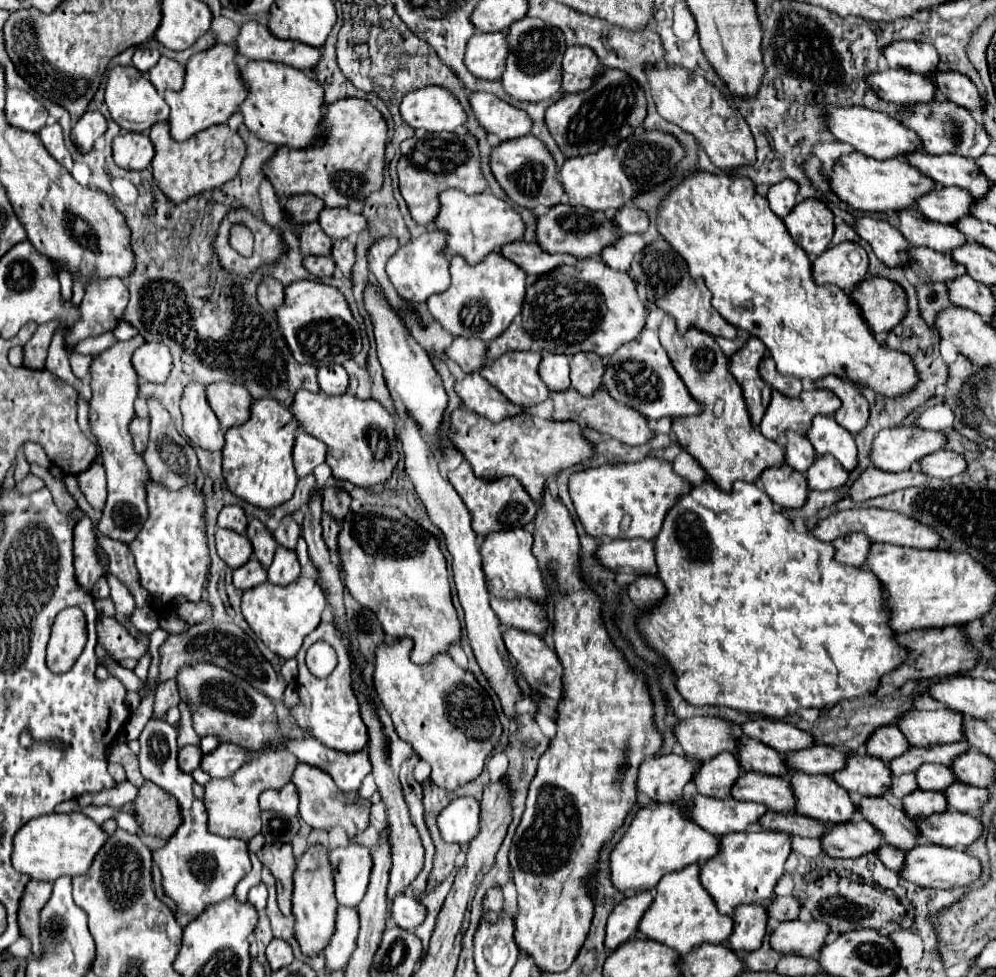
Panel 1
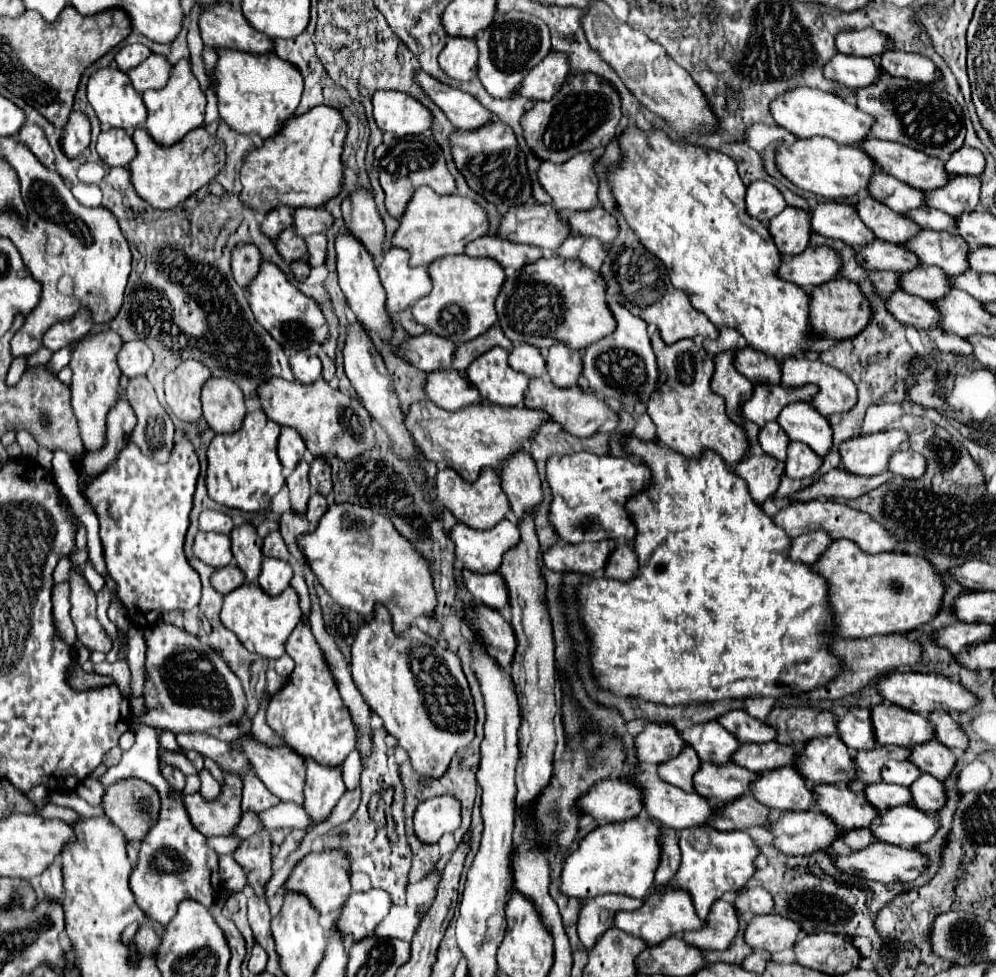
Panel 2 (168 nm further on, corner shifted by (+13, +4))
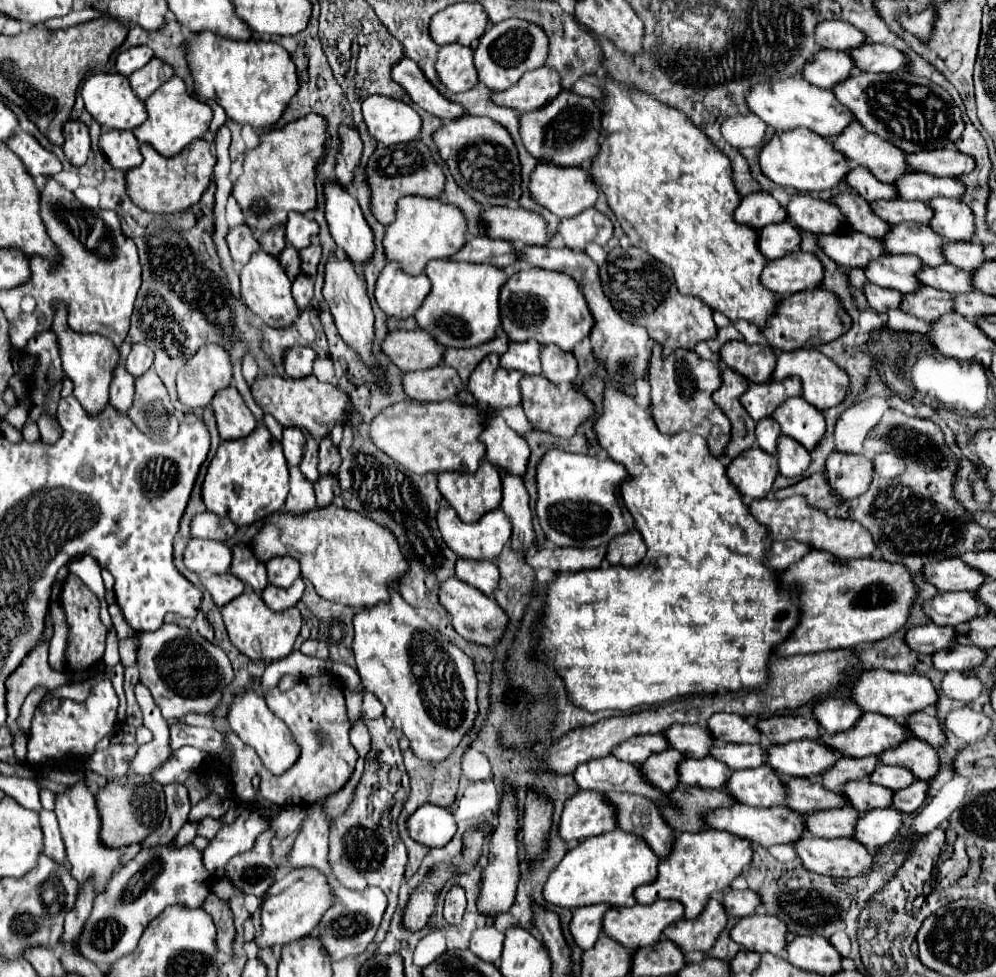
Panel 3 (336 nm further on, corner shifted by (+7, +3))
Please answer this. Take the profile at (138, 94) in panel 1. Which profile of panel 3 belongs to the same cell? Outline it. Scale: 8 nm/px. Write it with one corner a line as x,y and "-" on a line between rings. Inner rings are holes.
95,73
91,75
83,87
81,95
85,101
85,109
103,129
119,129
119,131
133,131
147,119
147,111
143,101
133,93
129,79
119,73

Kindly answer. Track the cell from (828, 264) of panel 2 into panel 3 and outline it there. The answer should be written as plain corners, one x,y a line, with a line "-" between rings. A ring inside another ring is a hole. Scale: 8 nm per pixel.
793,251
783,259
767,261
759,281
775,295
791,295
819,287
823,265
813,253

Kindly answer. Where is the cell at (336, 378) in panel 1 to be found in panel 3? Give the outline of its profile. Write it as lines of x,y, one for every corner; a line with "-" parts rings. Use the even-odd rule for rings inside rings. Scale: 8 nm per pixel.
287,347
283,353
283,367
285,373
293,379
307,377
313,371
313,361
317,353
311,347

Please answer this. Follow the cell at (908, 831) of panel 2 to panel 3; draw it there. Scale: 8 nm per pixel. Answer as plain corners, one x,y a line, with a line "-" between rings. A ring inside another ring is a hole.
875,809
859,817
853,837
867,849
875,849
893,841
899,833
899,827
901,827
901,813
897,809

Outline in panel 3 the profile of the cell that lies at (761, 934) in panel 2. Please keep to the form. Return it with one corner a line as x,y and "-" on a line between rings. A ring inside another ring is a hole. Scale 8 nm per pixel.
747,915
741,917
735,927
729,931
729,937
755,953
771,953
781,955
787,941
787,927
773,915

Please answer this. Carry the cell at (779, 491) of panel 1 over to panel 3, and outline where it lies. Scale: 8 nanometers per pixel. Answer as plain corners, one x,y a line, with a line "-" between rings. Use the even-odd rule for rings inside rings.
757,445
737,455
727,465
727,477
747,499
761,499
771,491
777,477
777,457
765,453

